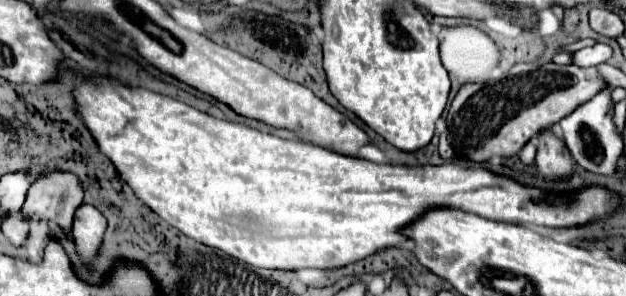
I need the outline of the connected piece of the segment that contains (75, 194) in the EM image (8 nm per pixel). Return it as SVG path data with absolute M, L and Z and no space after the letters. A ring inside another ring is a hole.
M46 171L46 173L42 173L42 179L36 179L32 183L26 203L22 205L22 215L30 217L30 219L34 215L38 215L42 221L54 221L66 233L70 233L74 211L82 203L82 199L84 199L84 187L82 187L82 181L78 175L68 173L68 171Z

